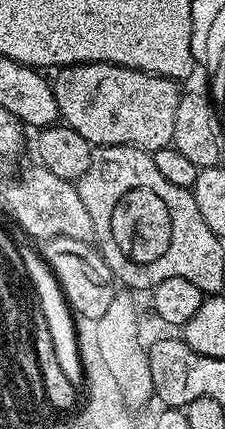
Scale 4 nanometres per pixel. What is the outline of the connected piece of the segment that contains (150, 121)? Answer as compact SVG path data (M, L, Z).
M98 63L61 66L52 82L61 120L94 147L128 145L153 153L171 144L182 94L173 78Z

